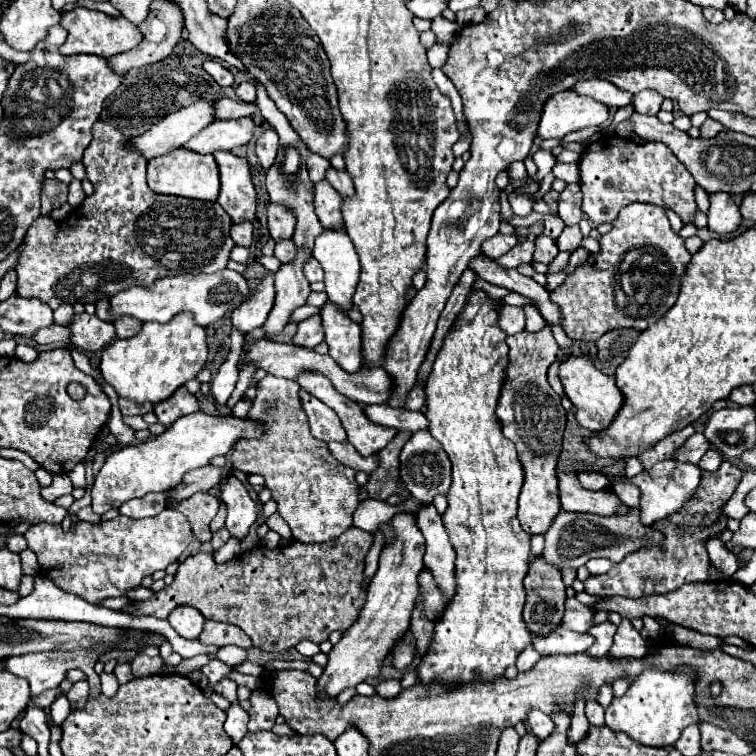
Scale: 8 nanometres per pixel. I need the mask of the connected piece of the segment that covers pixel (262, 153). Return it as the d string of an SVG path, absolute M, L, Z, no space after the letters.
M272 129L264 131L264 133L258 137L258 141L256 141L256 155L258 155L260 165L262 165L264 169L268 169L268 167L274 163L278 149L280 149L280 139L278 139L278 135L276 135Z

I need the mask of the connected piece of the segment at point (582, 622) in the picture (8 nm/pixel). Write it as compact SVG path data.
M566 599L566 611L564 611L564 623L560 623L564 629L586 633L592 627L592 615L594 611L588 605L582 605L578 599Z

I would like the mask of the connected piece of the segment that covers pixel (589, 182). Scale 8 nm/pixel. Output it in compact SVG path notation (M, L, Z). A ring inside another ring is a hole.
M602 135L584 149L578 165L580 187L584 193L582 213L592 221L592 225L614 221L622 207L636 201L672 207L684 223L694 219L696 181L664 143L648 141L646 145L638 145L632 139L622 139L618 135Z

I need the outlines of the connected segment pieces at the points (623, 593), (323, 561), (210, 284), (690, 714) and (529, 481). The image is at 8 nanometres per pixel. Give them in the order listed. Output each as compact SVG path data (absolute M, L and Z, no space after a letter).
M726 459L722 461L718 471L714 473L702 471L702 481L696 491L696 497L690 503L686 503L680 511L676 511L674 515L662 521L656 521L656 527L664 531L664 537L666 537L664 543L654 549L642 549L642 551L630 553L622 563L614 565L608 573L588 577L584 581L586 593L596 595L596 597L620 595L620 597L638 599L644 595L676 591L684 583L708 581L710 559L704 549L704 541L708 537L718 535L722 529L726 529L726 517L720 515L720 509L732 497L740 479L742 479L742 469Z
M350 527L338 539L328 543L292 543L280 549L266 549L258 545L228 563L216 563L212 553L196 553L180 563L174 583L158 591L148 601L138 603L136 609L128 611L134 615L154 615L158 619L166 619L176 605L192 605L202 611L206 619L224 621L240 627L244 633L250 635L254 647L278 653L290 647L296 647L300 641L314 641L322 643L328 639L332 631L346 631L360 615L366 603L366 589L364 589L364 567L366 555L374 543L374 535L366 533L358 527Z
M224 269L224 271L212 273L212 275L184 273L184 275L164 277L164 279L156 281L152 289L130 287L130 289L124 289L118 295L114 295L110 299L110 305L112 305L112 317L130 315L140 321L158 321L158 323L166 323L174 315L188 311L194 315L194 321L198 325L206 327L206 325L212 325L214 321L222 319L228 311L236 309L240 303L244 303L244 299L248 299L248 295L252 295L248 281L238 271Z
M678 665L668 671L658 667L646 667L628 687L622 697L614 697L606 707L606 725L614 731L630 735L630 739L642 745L666 747L674 745L684 727L698 721L696 703L698 673L688 665Z
M546 325L544 329L530 333L520 331L512 337L506 337L510 347L506 377L502 383L496 417L502 425L502 433L508 441L516 445L518 459L524 467L524 487L518 499L518 519L526 533L546 533L552 519L560 511L558 483L556 483L556 465L562 451L562 435L566 427L566 411L560 405L560 397L548 387L546 371L556 361L558 345Z

